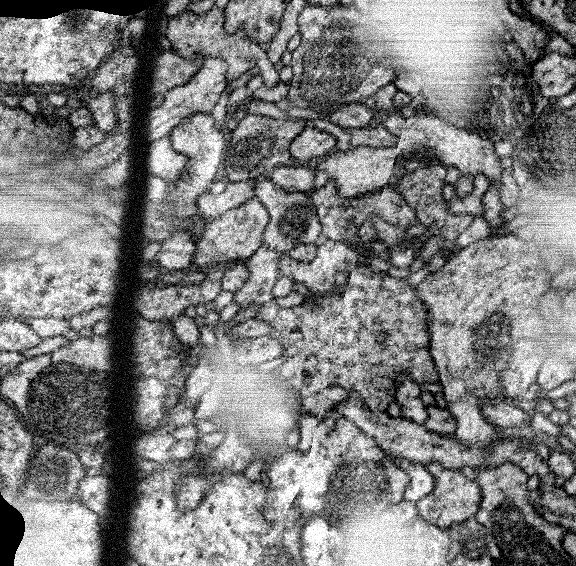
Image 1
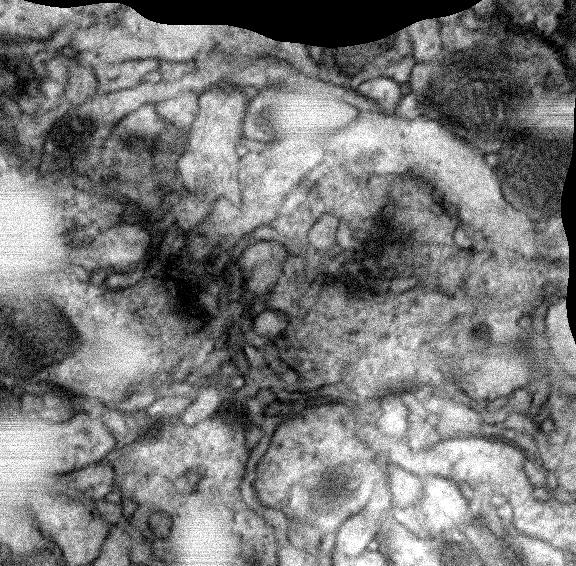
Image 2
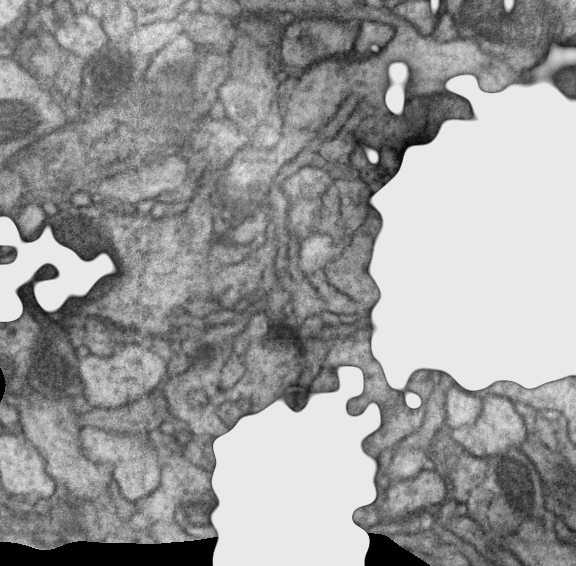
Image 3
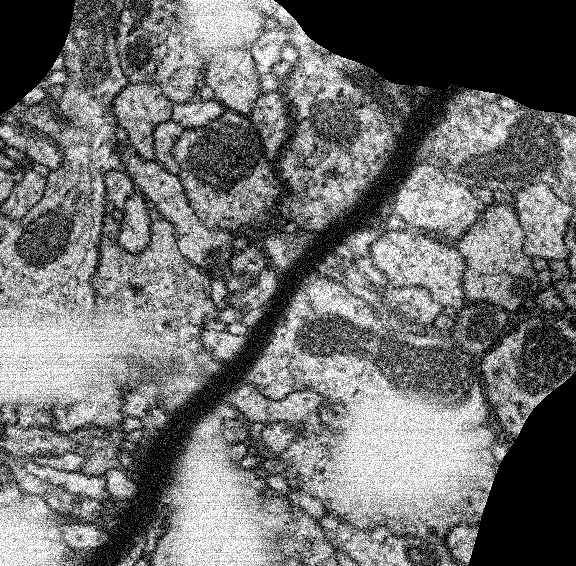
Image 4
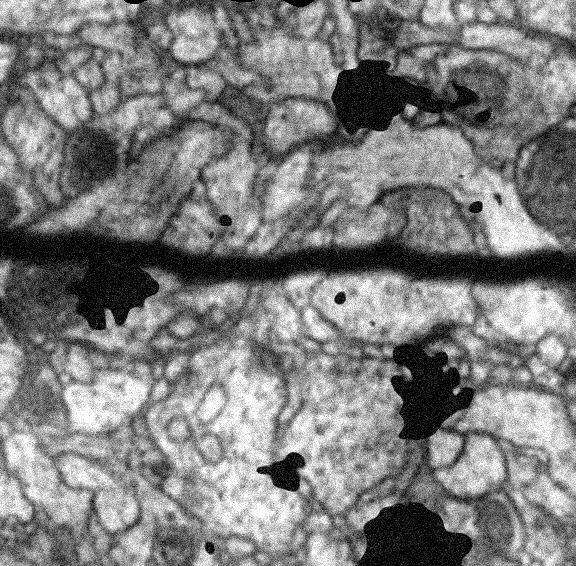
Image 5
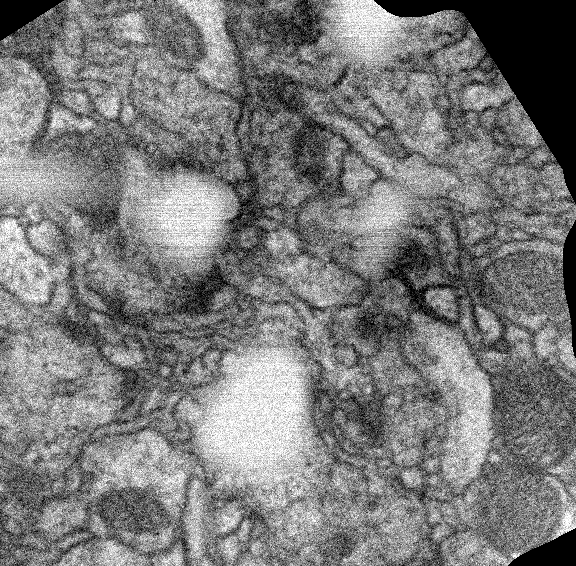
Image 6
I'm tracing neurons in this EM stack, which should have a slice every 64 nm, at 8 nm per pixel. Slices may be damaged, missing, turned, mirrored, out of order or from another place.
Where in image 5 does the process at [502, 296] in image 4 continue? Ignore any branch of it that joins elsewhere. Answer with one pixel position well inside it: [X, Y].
[62, 516]

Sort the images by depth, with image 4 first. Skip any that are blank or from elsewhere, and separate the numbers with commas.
4, 1, 6, 2, 3, 5

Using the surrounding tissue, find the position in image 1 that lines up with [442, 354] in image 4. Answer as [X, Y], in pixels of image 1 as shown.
[77, 429]

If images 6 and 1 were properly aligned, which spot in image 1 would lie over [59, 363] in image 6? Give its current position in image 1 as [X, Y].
[153, 505]

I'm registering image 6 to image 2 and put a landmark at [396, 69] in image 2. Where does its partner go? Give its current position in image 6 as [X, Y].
[513, 326]

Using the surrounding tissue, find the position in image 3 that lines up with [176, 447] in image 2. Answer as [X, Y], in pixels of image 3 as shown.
[228, 374]

